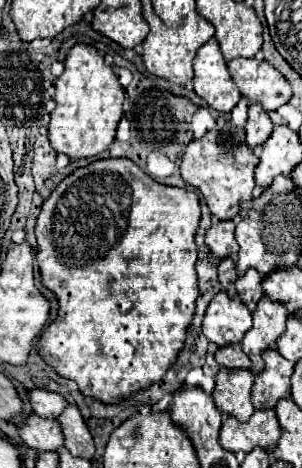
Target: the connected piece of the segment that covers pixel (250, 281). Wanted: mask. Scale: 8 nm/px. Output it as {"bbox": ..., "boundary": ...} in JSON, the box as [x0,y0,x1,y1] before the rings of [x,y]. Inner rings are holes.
{"bbox":[236,270,264,312],"boundary":[[[248,270],[242,278],[236,280],[236,290],[238,290],[240,300],[244,300],[244,304],[248,306],[248,310],[254,312],[258,300],[264,296],[262,276],[256,270]]]}

